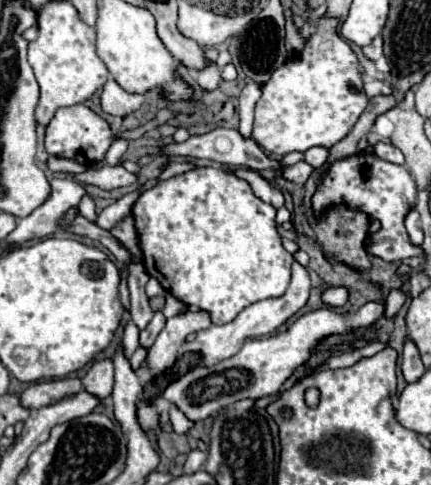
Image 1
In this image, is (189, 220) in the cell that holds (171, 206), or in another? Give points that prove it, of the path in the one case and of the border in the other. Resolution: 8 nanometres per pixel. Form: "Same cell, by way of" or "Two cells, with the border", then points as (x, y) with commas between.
Same cell, by way of (179, 217)

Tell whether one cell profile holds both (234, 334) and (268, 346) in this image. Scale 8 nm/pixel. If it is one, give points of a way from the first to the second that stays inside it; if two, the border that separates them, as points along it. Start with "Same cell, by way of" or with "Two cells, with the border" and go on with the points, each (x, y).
Two cells, with the border (200, 365), (208, 368), (214, 367), (239, 353), (249, 339), (263, 338), (277, 331)

